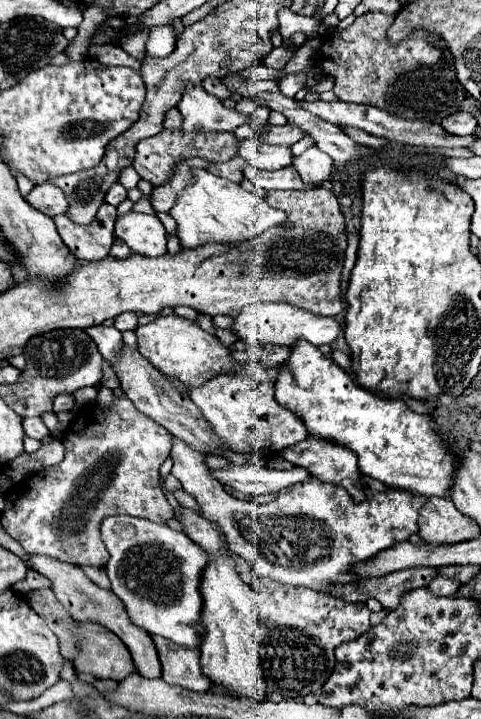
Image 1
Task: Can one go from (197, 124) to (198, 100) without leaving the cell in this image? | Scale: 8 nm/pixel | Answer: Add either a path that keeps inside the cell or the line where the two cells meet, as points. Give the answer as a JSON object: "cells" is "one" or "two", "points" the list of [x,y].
{"cells":"one","points":[[202,111]]}

